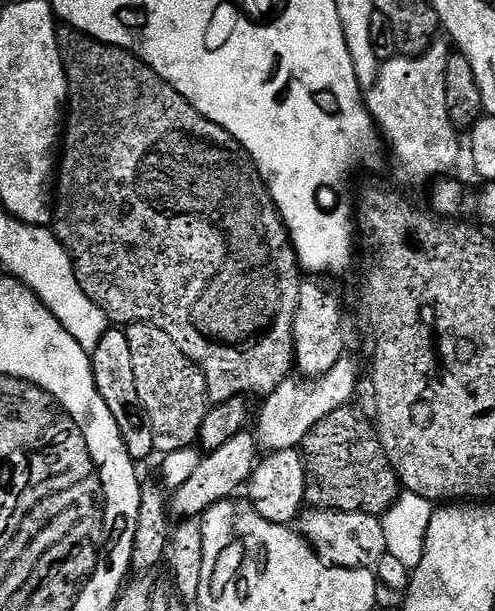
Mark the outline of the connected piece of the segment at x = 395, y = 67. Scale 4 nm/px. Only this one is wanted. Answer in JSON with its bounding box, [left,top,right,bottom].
[366,42,460,183]

